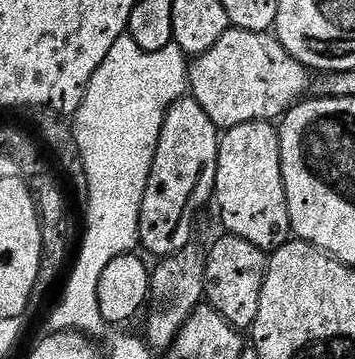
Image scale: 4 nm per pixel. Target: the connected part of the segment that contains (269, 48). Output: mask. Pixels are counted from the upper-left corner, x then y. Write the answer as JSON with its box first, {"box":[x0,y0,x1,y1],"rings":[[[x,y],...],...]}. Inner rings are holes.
{"box":[188,29,310,129],"rings":[[[232,29],[224,34],[215,46],[207,53],[196,56],[197,63],[188,68],[188,86],[191,97],[197,102],[202,114],[210,116],[221,129],[228,129],[244,123],[258,121],[277,121],[277,118],[292,105],[296,99],[310,90],[310,68],[304,67],[299,60],[291,57],[291,53],[272,34],[259,31],[242,31]]]}

